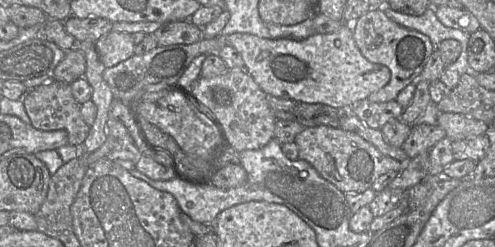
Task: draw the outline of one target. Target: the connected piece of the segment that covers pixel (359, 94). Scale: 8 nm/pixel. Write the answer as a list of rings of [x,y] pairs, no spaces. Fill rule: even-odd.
[[[352,24],[303,40],[265,39],[250,33],[233,33],[224,36],[224,41],[239,52],[244,69],[268,96],[350,109],[391,79],[387,66],[371,63],[362,55],[353,37]]]

